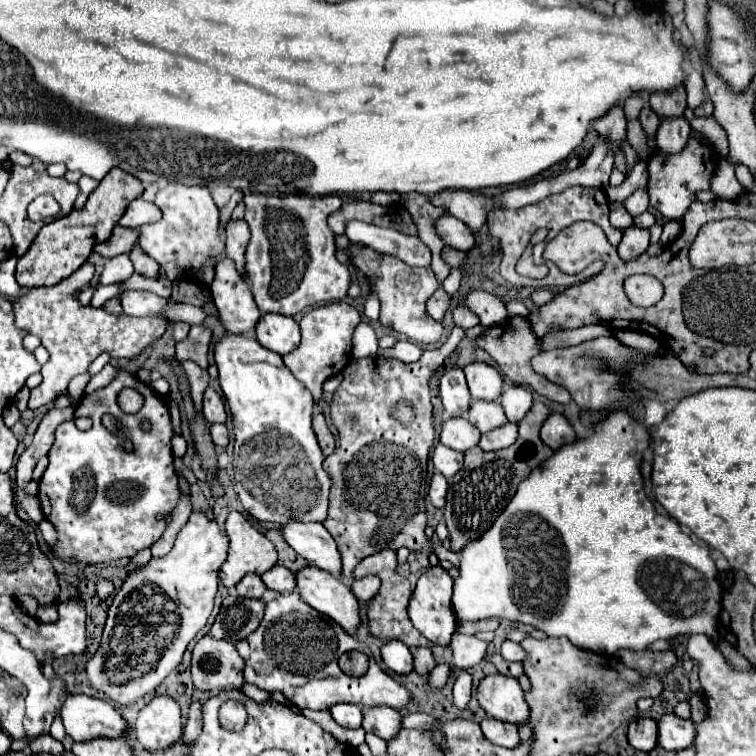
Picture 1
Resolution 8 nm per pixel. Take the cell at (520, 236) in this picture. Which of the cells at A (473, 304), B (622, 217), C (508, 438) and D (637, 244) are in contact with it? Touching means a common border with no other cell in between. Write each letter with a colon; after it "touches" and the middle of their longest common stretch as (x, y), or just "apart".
A: apart
B: touches (609, 219)
C: apart
D: touches (620, 240)

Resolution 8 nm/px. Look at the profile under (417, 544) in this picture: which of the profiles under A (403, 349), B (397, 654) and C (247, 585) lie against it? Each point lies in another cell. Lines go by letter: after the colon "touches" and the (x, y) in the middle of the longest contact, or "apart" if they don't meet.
A: touches (401, 359)
B: apart
C: apart

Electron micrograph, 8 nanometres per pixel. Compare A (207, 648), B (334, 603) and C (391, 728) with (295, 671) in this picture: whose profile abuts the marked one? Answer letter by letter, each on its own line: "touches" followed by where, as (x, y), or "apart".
A: touches (242, 672)
B: touches (325, 614)
C: touches (381, 705)

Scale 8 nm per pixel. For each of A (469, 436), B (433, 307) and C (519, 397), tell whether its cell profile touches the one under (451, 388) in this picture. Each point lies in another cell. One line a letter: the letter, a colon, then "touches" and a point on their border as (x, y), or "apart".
A: touches (455, 416)
B: apart
C: apart

